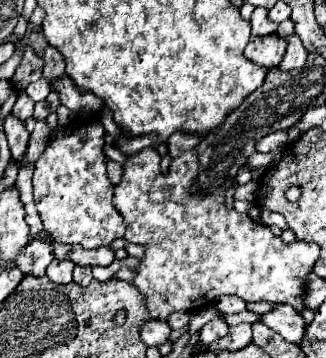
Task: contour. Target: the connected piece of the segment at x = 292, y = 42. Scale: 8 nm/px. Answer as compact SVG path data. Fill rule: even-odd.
M294 34L294 36L288 36L286 38L288 42L288 50L284 54L284 60L280 62L280 72L288 72L288 70L294 70L294 68L302 68L306 64L306 48L302 46L302 40Z

